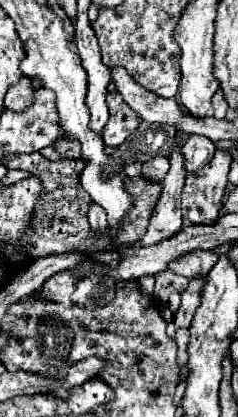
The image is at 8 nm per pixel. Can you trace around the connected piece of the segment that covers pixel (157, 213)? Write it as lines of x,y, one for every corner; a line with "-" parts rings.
174,146
168,160
170,160
170,170
162,182
162,194
160,194
156,206
152,208
148,230
140,238
142,246
152,246
164,238
170,238
182,228
180,192
182,192
184,178
186,178
182,148

